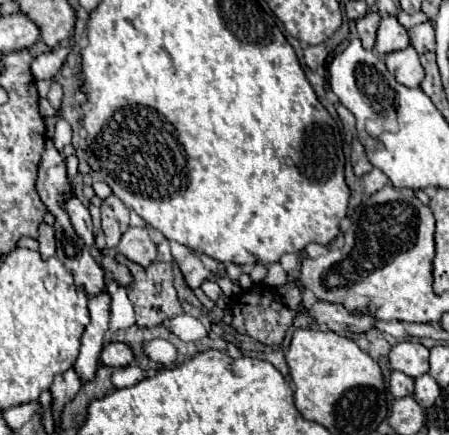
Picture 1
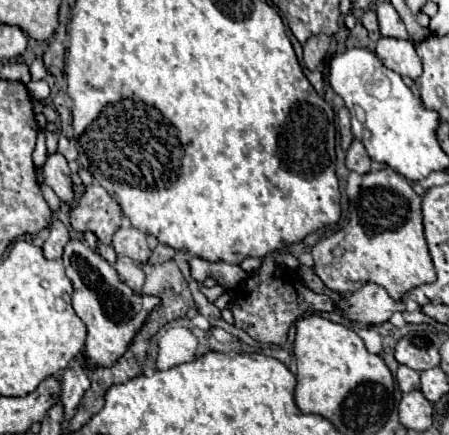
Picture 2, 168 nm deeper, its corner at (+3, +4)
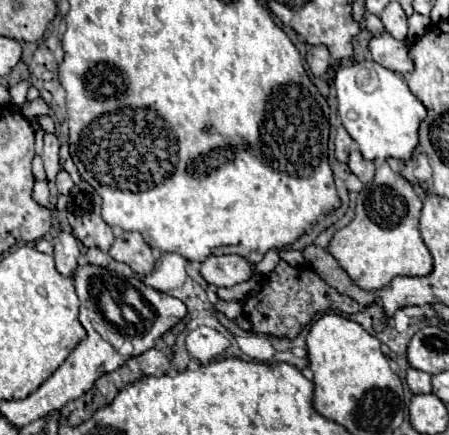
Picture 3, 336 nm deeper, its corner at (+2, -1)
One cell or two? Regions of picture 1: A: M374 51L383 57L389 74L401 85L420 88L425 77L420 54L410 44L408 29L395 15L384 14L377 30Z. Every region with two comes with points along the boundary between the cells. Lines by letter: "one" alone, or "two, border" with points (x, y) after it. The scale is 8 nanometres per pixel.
A: two, border (410, 44), (404, 48), (390, 50), (381, 55)

